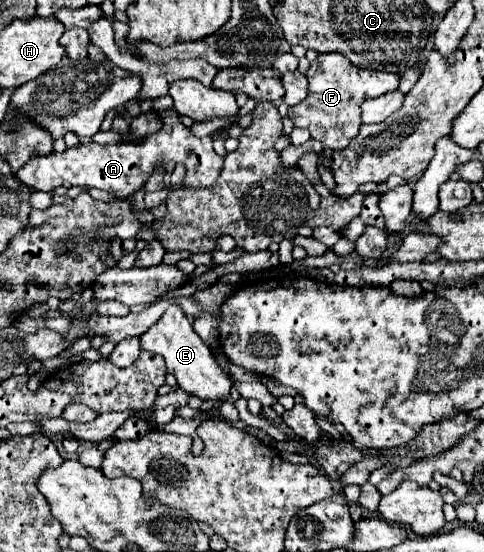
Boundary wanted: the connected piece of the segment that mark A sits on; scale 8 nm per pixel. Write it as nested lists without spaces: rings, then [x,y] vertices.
[[[175,109],[157,111],[157,119],[161,121],[161,129],[137,143],[89,143],[87,147],[69,147],[63,153],[33,157],[17,171],[17,177],[37,191],[51,191],[69,181],[73,187],[103,189],[119,199],[127,199],[145,185],[145,181],[157,169],[157,165],[163,165],[167,169],[169,163],[183,163],[187,171],[183,179],[185,189],[197,191],[211,187],[217,181],[223,167],[223,157],[213,151],[211,137],[195,137],[191,129],[181,123],[179,113],[175,113]]]

